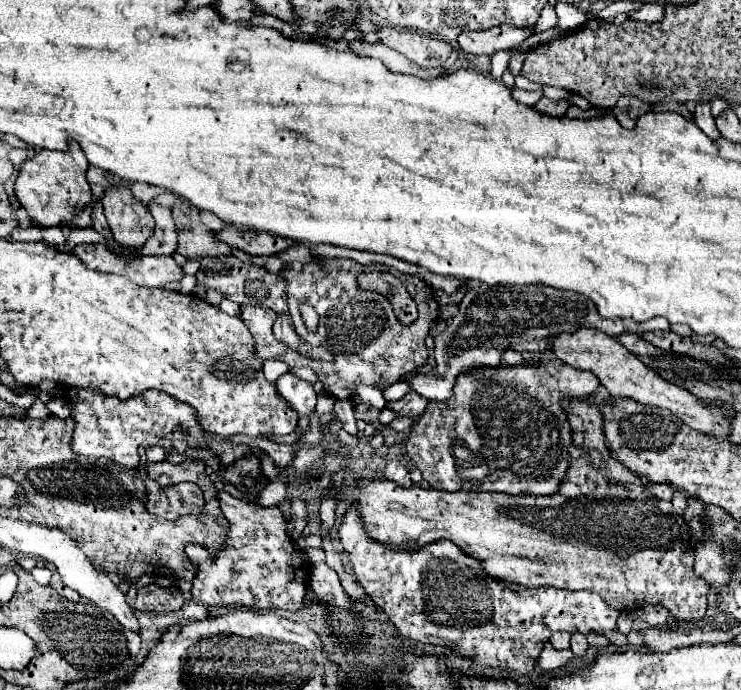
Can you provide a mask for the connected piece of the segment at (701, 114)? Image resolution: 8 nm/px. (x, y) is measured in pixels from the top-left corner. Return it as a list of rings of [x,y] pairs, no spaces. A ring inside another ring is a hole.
[[[697,104],[695,122],[697,122],[697,126],[699,126],[711,140],[719,140],[719,138],[721,138],[719,130],[717,130],[717,126],[715,126],[715,118],[711,116],[709,104]]]

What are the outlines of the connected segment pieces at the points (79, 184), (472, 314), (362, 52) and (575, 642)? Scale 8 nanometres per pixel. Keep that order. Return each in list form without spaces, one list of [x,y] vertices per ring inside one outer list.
[[[69,146],[65,152],[39,150],[33,158],[21,164],[19,176],[15,180],[15,194],[21,206],[27,210],[33,222],[39,226],[47,224],[69,224],[75,214],[81,212],[85,204],[91,202],[91,190],[85,178],[89,162],[79,146]]]
[[[471,282],[459,304],[459,314],[447,322],[447,328],[439,336],[435,336],[435,368],[421,378],[411,376],[409,386],[427,400],[445,402],[453,396],[457,374],[477,366],[497,366],[505,348],[513,348],[517,352],[547,352],[551,336],[575,332],[579,328],[597,328],[609,336],[625,332],[623,320],[599,316],[597,306],[577,292],[545,288],[541,284],[509,288]]]
[[[349,42],[349,48],[353,52],[357,52],[359,56],[369,56],[369,58],[377,58],[381,60],[391,72],[399,72],[399,74],[413,74],[417,78],[437,78],[443,76],[441,70],[425,70],[413,62],[409,62],[405,56],[401,56],[399,52],[395,52],[393,48],[385,46],[385,44],[369,44],[369,42]]]
[[[573,632],[573,634],[571,634],[571,652],[573,652],[577,658],[583,658],[583,656],[587,654],[587,648],[589,648],[587,638],[585,638],[583,634],[579,634],[579,632]]]

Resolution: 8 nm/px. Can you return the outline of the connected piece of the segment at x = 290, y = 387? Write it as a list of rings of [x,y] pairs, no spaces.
[[[287,372],[277,380],[277,388],[279,388],[279,394],[287,400],[287,404],[301,416],[309,416],[315,410],[317,394],[313,390],[313,384]]]

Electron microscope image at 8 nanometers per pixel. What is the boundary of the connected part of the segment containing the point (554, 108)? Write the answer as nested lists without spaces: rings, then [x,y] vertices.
[[[541,98],[537,104],[535,104],[535,110],[547,114],[547,116],[565,116],[569,108],[569,102],[567,100],[549,100],[549,98]]]

